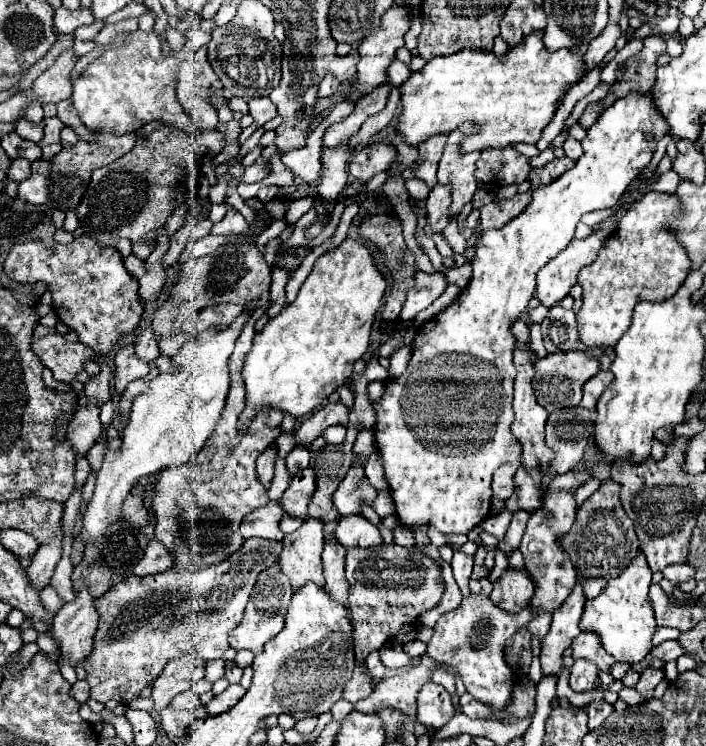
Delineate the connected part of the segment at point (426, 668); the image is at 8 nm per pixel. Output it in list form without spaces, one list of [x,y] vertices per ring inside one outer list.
[[[424,654],[418,664],[394,674],[382,678],[382,682],[376,684],[374,692],[356,702],[354,710],[362,714],[378,714],[382,708],[398,708],[410,716],[416,714],[416,696],[422,684],[430,682],[430,674],[436,670],[436,662]]]

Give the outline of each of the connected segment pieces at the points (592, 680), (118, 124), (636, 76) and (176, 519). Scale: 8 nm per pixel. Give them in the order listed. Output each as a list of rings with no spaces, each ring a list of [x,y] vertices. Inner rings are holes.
[[[576,660],[570,668],[570,688],[574,692],[594,690],[598,680],[598,668],[590,660]]]
[[[134,30],[134,32],[120,32],[120,36],[130,38],[126,44],[118,44],[106,50],[102,56],[94,60],[94,68],[86,68],[80,78],[72,82],[74,92],[74,108],[78,110],[80,120],[88,130],[110,130],[110,132],[132,132],[142,128],[152,120],[160,120],[181,130],[193,134],[196,140],[206,148],[204,160],[216,158],[224,146],[224,134],[215,128],[203,130],[195,126],[184,108],[176,100],[176,82],[178,82],[178,68],[180,60],[162,54],[162,42],[154,30]]]
[[[651,36],[644,39],[642,50],[622,64],[622,68],[626,68],[624,72],[620,68],[616,74],[622,84],[622,88],[614,90],[618,98],[626,96],[630,90],[638,92],[650,90],[650,86],[656,80],[657,59],[662,52],[666,52],[666,42],[663,38]]]
[[[272,300],[258,308],[250,320],[244,324],[236,348],[230,356],[230,392],[226,396],[224,412],[218,420],[216,430],[210,434],[206,444],[200,452],[196,452],[186,464],[182,466],[170,466],[158,474],[154,498],[152,498],[152,510],[156,514],[156,528],[152,540],[162,542],[168,552],[174,558],[174,566],[180,566],[184,570],[196,570],[206,568],[224,562],[234,552],[240,550],[244,544],[244,538],[238,530],[242,518],[250,514],[254,508],[260,508],[268,504],[268,494],[264,486],[258,480],[256,472],[256,460],[258,456],[280,436],[280,428],[268,428],[268,412],[270,408],[264,406],[252,420],[250,428],[246,432],[238,432],[236,422],[246,406],[246,386],[242,382],[242,366],[246,360],[246,354],[250,352],[252,340],[254,340],[254,322],[266,314]],[[196,494],[204,494],[204,506],[198,504]]]

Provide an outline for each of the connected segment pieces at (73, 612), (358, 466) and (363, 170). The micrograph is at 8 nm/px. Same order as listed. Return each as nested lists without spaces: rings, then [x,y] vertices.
[[[84,588],[72,602],[66,602],[54,616],[52,634],[62,650],[60,658],[68,660],[72,666],[82,662],[92,650],[96,626],[98,612],[94,606],[94,598],[88,592],[88,588]]]
[[[354,456],[350,472],[346,474],[346,478],[340,482],[338,490],[334,492],[334,506],[338,508],[340,516],[360,514],[362,504],[372,506],[376,496],[378,496],[378,490],[368,482],[360,456]]]
[[[384,142],[368,144],[356,158],[352,158],[348,172],[360,182],[370,180],[378,172],[386,172],[396,158],[396,150]]]

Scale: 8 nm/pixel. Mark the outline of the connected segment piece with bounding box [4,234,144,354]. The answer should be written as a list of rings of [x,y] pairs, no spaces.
[[[86,234],[74,238],[70,244],[54,242],[52,250],[44,242],[12,246],[4,272],[16,282],[46,282],[60,322],[74,328],[80,342],[102,354],[108,354],[118,338],[130,334],[144,312],[138,298],[138,282],[128,276],[118,250],[98,248]]]

